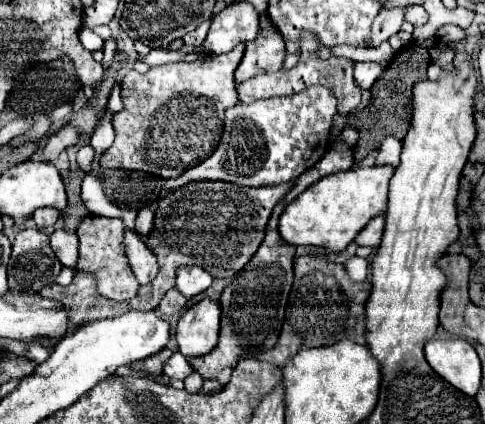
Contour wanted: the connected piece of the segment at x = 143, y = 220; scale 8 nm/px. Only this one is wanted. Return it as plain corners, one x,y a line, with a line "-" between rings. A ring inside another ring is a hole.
144,207
144,209
138,211
136,229
138,229
142,235
146,235
146,233
152,231
152,221
154,221
154,213
152,213
148,207

